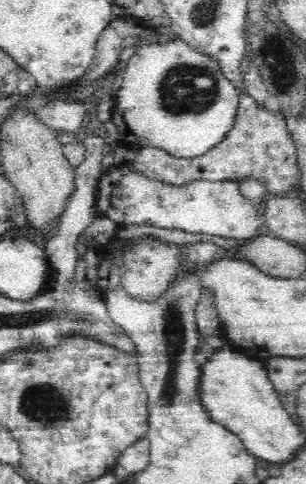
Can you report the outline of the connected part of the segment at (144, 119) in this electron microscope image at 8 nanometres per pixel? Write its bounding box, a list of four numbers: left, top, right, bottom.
[110,38,240,159]

